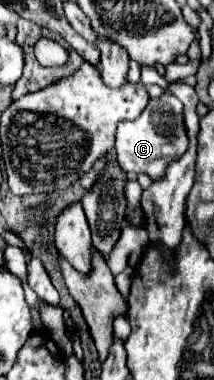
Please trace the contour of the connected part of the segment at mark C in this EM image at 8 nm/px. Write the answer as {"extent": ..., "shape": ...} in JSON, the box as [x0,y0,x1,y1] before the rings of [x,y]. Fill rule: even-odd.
{"extent":[114,92,188,180],"shape":[[[164,92],[160,98],[150,100],[144,112],[136,120],[124,120],[118,124],[116,130],[114,152],[118,156],[118,164],[122,166],[122,170],[136,174],[146,172],[152,180],[164,176],[166,164],[182,156],[186,148],[188,148],[188,138],[182,120],[182,102],[170,92]]]}

